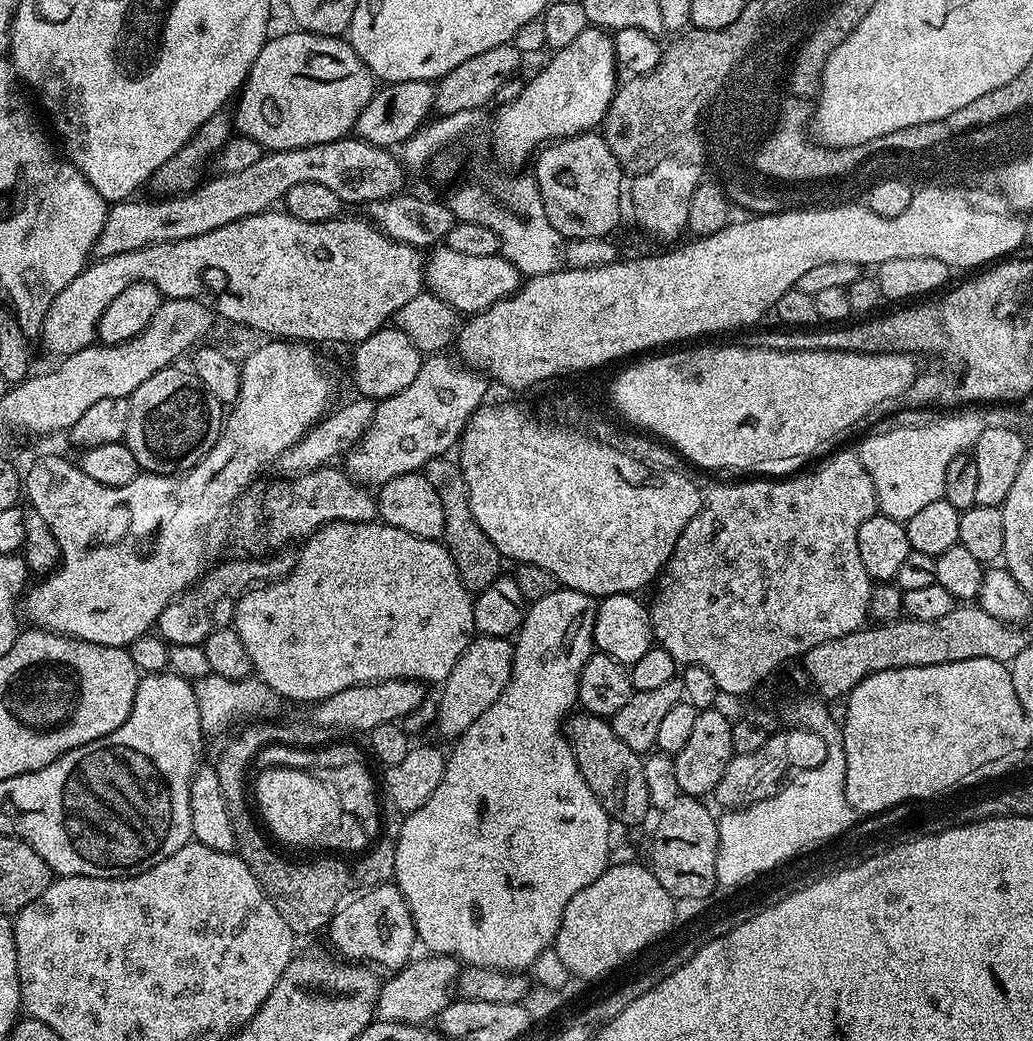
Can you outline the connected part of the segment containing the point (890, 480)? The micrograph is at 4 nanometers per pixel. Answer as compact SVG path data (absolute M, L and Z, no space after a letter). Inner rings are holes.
M956 410L953 416L940 416L917 428L908 424L905 428L876 432L861 442L858 455L866 474L870 474L870 482L874 482L879 515L906 522L918 510L943 497L950 458L975 448L976 439L986 426L986 420L978 413L968 411L972 410Z

